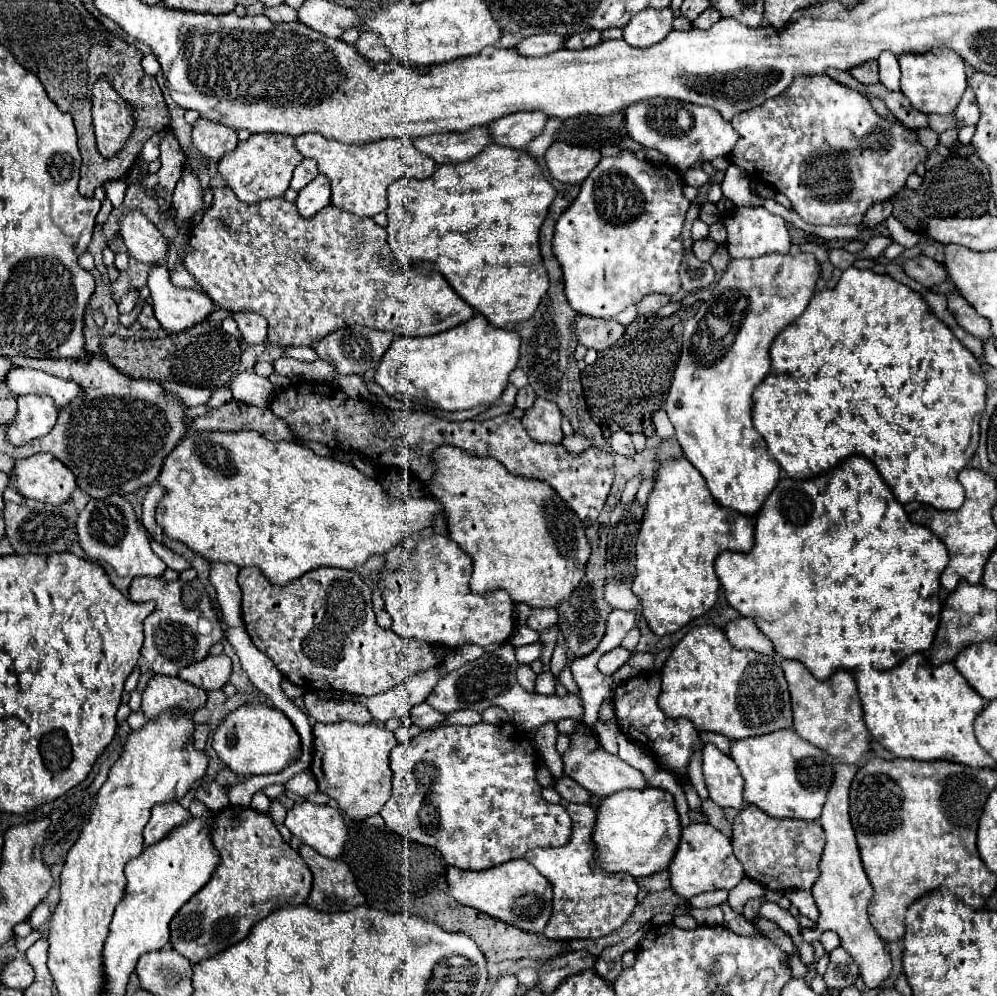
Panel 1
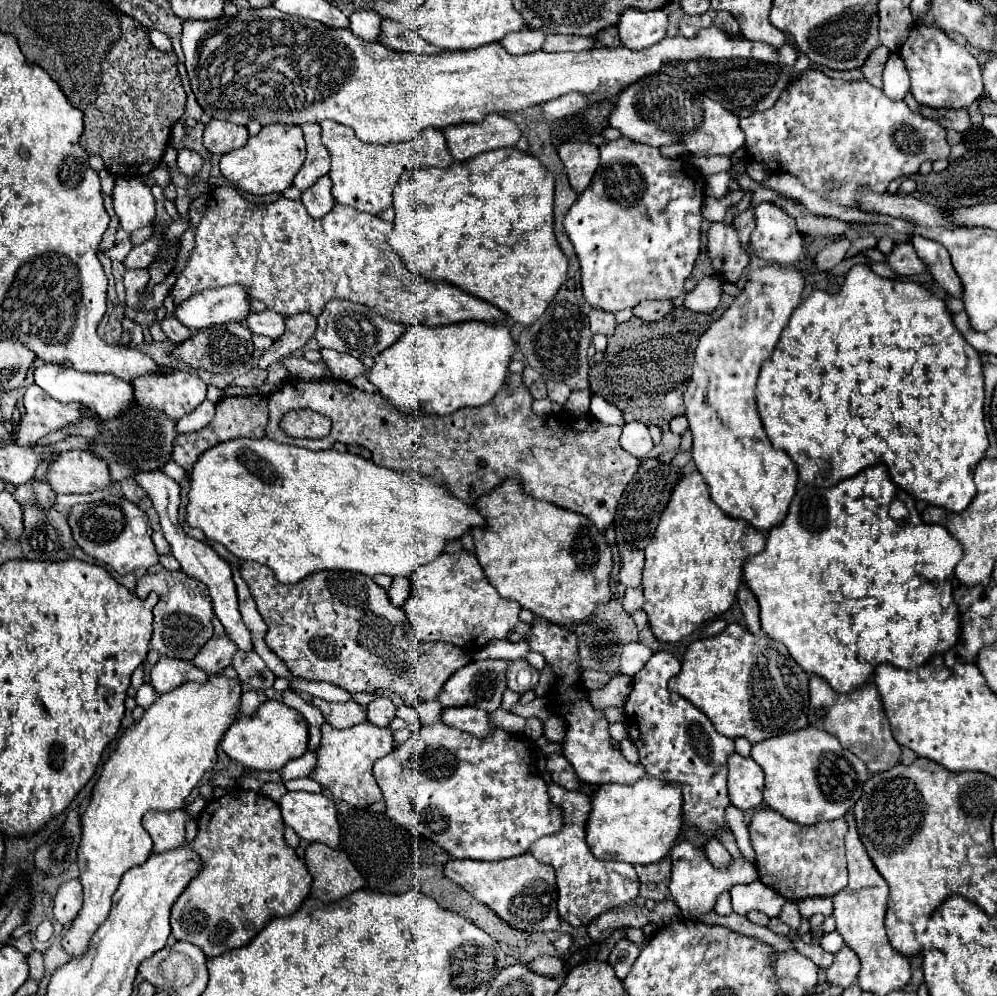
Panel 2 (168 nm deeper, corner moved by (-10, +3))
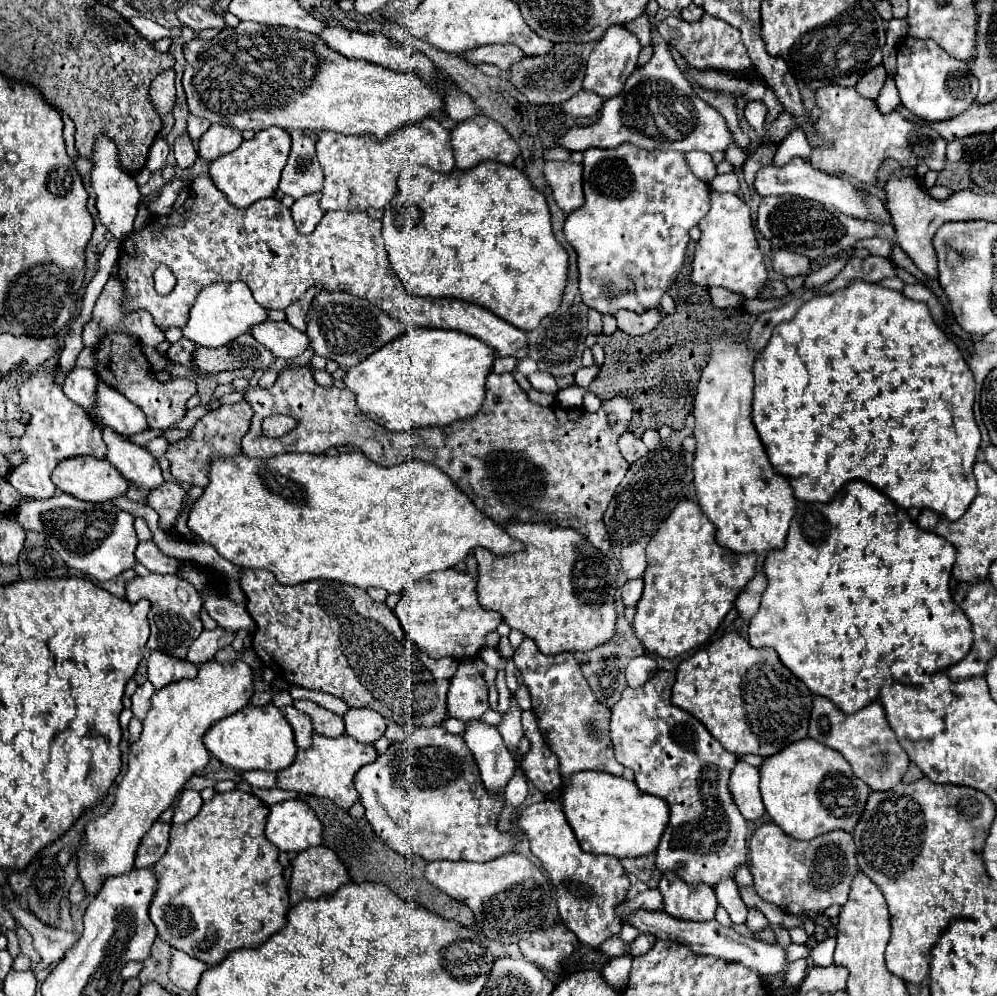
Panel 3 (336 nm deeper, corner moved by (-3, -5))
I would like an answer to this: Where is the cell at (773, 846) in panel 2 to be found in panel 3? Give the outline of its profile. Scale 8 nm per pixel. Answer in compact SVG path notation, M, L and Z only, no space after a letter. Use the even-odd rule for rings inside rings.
M765 822L755 828L749 840L749 870L755 890L765 902L773 902L787 914L799 914L821 912L833 904L843 906L859 868L853 838L845 830L833 830L809 842L799 842L787 836L777 824Z

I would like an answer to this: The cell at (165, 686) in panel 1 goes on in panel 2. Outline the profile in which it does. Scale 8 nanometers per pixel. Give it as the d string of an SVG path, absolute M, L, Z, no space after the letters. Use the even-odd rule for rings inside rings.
M162 656L156 662L156 666L152 668L152 686L156 688L158 694L170 692L190 680L206 682L208 674L204 670L196 668L188 660L176 660L176 658L168 658L168 656Z

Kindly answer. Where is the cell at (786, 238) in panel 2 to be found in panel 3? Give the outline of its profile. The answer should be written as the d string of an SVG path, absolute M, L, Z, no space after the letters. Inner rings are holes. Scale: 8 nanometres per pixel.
M771 250L771 264L773 270L783 274L783 276L799 276L799 274L809 274L809 258L797 256L789 250Z

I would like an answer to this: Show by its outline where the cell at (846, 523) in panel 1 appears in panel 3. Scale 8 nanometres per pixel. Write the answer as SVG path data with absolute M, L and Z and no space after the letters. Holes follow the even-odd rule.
M853 480L853 482L845 484L845 488L841 488L841 492L837 492L837 496L829 504L797 500L797 510L795 510L795 516L791 520L791 528L789 528L789 534L785 540L787 542L781 550L771 550L767 554L765 564L761 568L761 572L765 572L765 578L769 580L769 584L763 592L759 612L749 622L749 644L753 648L763 648L763 646L773 648L779 654L781 662L797 678L801 678L801 682L805 682L813 694L829 698L839 710L843 710L847 714L861 710L863 706L867 706L869 702L873 702L877 698L879 684L889 678L893 678L901 684L929 682L935 672L947 670L951 664L957 664L969 652L969 648L973 644L971 624L969 624L967 616L963 614L963 610L953 602L953 598L949 594L949 578L951 578L951 568L953 568L953 560L955 560L953 544L949 544L945 538L941 538L933 532L925 532L919 526L915 526L903 508L895 506L893 500L889 500L883 492L879 492L871 484Z

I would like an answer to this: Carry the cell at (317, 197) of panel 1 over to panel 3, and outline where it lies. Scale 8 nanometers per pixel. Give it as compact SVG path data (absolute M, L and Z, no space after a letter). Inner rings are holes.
M315 192L315 194L309 194L309 196L303 196L303 198L295 200L295 204L291 206L295 226L301 234L313 232L315 226L319 224L319 220L323 218L325 212L321 210L319 200L321 200L321 192Z

